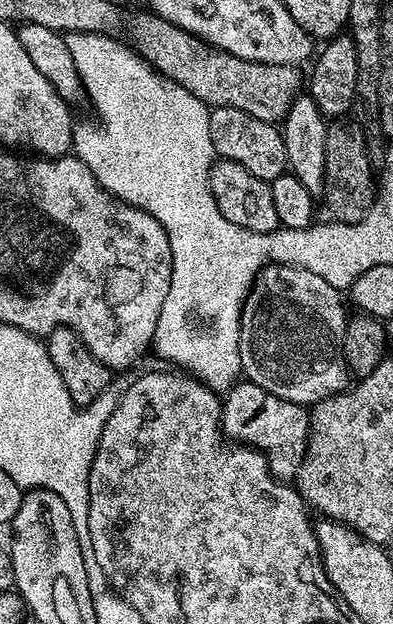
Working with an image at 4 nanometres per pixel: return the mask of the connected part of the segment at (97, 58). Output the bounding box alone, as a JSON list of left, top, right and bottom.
[66,33,359,393]

